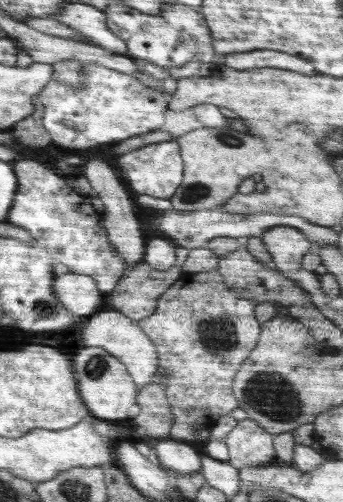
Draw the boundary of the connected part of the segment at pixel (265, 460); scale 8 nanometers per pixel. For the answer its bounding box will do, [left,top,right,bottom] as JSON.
[225,418,276,470]

